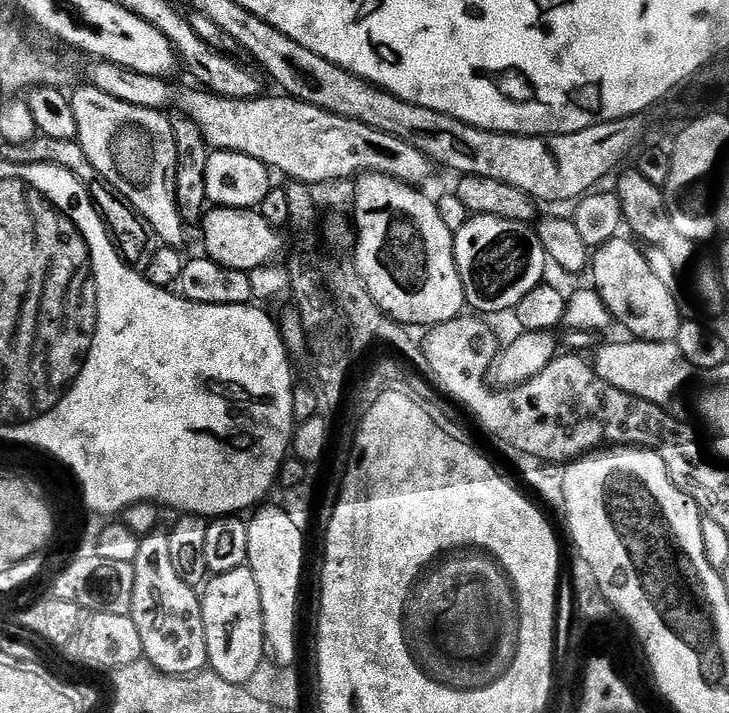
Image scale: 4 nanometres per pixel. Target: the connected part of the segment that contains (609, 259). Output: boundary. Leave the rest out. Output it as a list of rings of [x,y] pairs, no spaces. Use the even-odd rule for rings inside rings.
[[[617,238],[595,249],[590,256],[591,283],[596,292],[606,302],[613,321],[621,324],[626,331],[638,340],[657,342],[675,341],[676,331],[680,329],[682,315],[677,297],[662,286],[650,270],[643,251],[631,239]],[[629,240],[629,241],[628,241]],[[632,244],[633,245],[632,245]]]

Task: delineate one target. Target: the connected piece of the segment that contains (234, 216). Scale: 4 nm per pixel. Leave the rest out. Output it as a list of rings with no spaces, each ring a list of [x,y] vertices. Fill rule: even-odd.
[[[209,207],[203,215],[203,226],[207,259],[218,262],[230,270],[250,273],[256,267],[271,265],[277,259],[275,256],[284,248],[280,232],[272,227],[258,210],[251,208]]]

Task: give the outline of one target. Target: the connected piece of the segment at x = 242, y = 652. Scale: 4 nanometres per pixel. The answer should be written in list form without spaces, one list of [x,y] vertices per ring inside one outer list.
[[[245,566],[221,576],[212,576],[203,585],[200,605],[211,671],[219,679],[246,686],[261,664],[265,663],[262,597],[258,594],[258,582],[254,582],[254,574]]]

